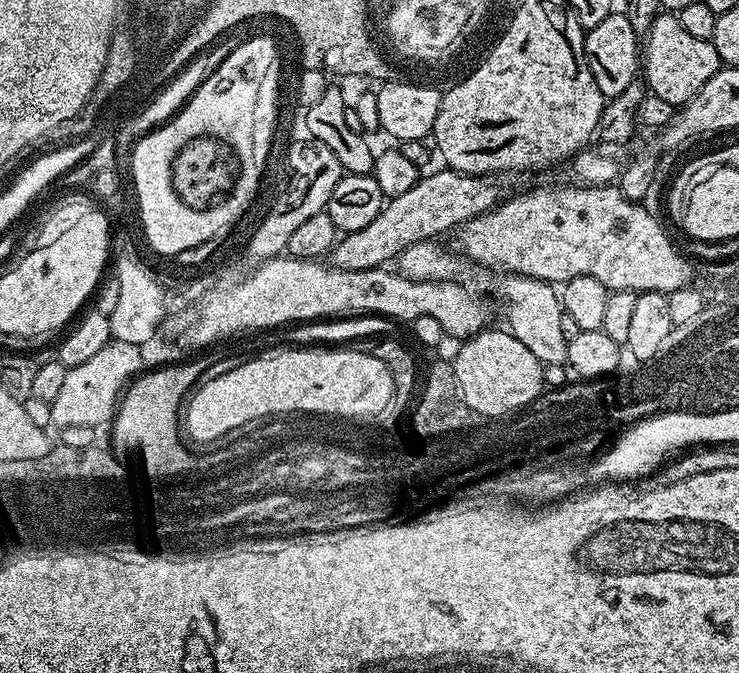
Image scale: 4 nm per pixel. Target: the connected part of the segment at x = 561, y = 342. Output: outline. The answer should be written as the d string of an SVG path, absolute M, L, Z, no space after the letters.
M496 274L491 277L488 288L501 300L508 304L504 316L508 319L507 331L511 332L522 346L534 354L540 363L562 364L568 363L568 340L562 338L562 300L557 289L545 280L535 280L529 276L513 276L511 274Z

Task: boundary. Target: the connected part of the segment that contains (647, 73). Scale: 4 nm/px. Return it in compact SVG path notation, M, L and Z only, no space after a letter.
M661 11L642 40L642 80L647 91L673 106L687 104L714 74L720 71L720 55L711 40L686 34L679 15Z

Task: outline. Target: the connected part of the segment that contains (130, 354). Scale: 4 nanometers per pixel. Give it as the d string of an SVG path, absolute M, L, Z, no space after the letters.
M111 339L106 346L102 346L102 350L98 350L98 354L94 354L94 358L82 362L82 366L67 369L62 390L50 403L52 424L57 429L86 426L95 430L101 427L100 424L107 425L115 417L122 393L141 371L140 352L142 348L139 344Z

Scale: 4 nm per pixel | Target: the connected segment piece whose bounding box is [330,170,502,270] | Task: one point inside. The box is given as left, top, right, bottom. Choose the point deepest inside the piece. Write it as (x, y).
(441, 202)

